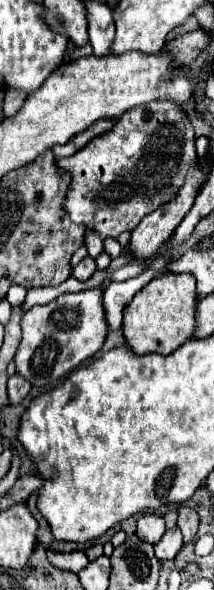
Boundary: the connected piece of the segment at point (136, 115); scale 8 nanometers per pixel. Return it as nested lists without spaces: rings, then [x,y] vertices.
[[[150,102],[148,106],[138,106],[136,110],[122,114],[108,132],[92,138],[74,156],[58,158],[58,166],[72,174],[72,186],[64,202],[72,222],[96,230],[102,238],[118,238],[118,234],[132,230],[154,208],[160,208],[164,202],[176,198],[178,188],[184,184],[188,172],[192,172],[198,162],[194,140],[194,128],[188,122],[184,110],[168,106],[168,102]]]

